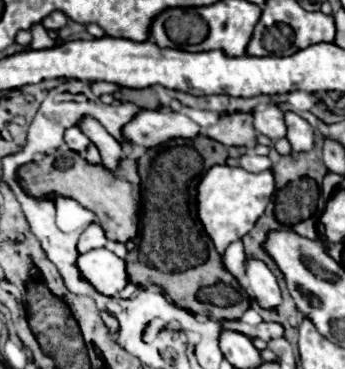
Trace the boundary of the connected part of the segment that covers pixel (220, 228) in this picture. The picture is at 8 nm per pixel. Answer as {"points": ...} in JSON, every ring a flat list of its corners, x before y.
{"points":[[213,166,211,170,207,170,207,174,199,182,197,206,199,220,203,222,219,254,223,254,233,240,243,238,255,226,255,222,265,212,265,206,269,204,273,192,275,192,273,170,265,170,259,174,231,166]]}

